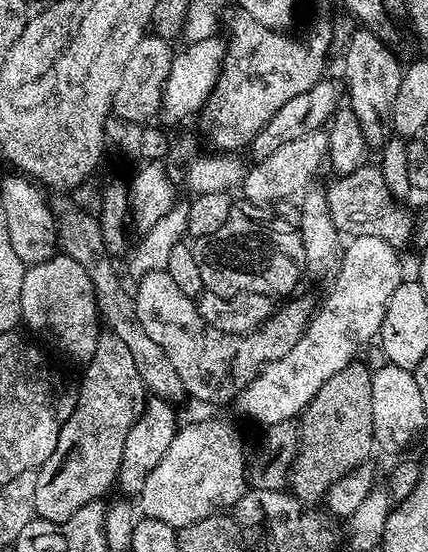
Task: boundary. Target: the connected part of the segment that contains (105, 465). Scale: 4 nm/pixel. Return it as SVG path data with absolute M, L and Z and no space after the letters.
M109 333L99 334L96 341L96 351L93 353L89 363L85 364L82 375L82 384L77 384L76 390L78 400L74 406L72 417L68 417L68 421L64 425L64 429L60 429L60 441L56 441L56 449L52 449L52 457L48 457L48 461L44 461L44 465L37 470L38 480L36 481L36 503L35 513L39 519L47 519L53 523L63 523L68 521L68 517L72 517L72 513L76 513L76 509L84 509L84 505L101 500L102 494L111 486L115 486L118 478L118 470L122 464L122 454L124 453L124 441L128 437L128 433L132 429L132 425L136 425L136 421L140 417L140 413L146 407L148 392L144 381L140 377L140 372L136 369L136 361L132 361L132 352L129 351L128 345L124 345L124 341L120 341L120 337Z

